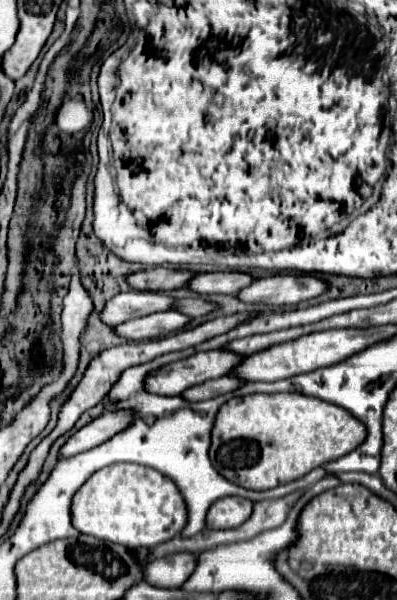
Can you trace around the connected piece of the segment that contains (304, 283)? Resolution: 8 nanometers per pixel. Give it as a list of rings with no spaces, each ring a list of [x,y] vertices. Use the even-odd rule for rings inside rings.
[[[277,274],[259,278],[251,286],[239,292],[239,298],[257,306],[295,306],[317,298],[329,290],[329,284],[323,278],[301,274]]]

